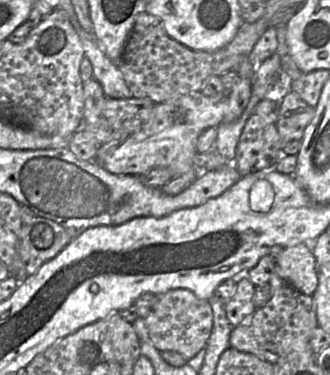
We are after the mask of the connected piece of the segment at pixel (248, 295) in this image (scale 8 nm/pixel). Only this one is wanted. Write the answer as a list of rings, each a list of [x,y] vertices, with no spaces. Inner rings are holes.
[[[244,275],[239,276],[236,293],[224,305],[226,317],[232,327],[240,325],[256,310],[253,303],[255,286]]]

